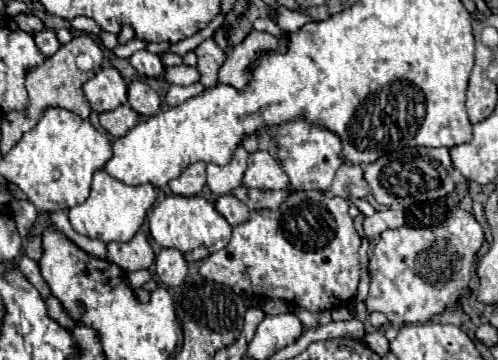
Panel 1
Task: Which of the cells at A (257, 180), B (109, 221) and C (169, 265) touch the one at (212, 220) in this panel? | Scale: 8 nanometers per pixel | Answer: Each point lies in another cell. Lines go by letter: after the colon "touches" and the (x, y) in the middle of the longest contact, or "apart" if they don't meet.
A: apart
B: touches (150, 209)
C: touches (178, 250)

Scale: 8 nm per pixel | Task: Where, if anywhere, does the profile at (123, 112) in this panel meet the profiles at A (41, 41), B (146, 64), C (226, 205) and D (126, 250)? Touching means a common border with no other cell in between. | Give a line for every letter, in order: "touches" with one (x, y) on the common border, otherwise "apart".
A: apart
B: apart
C: apart
D: apart

